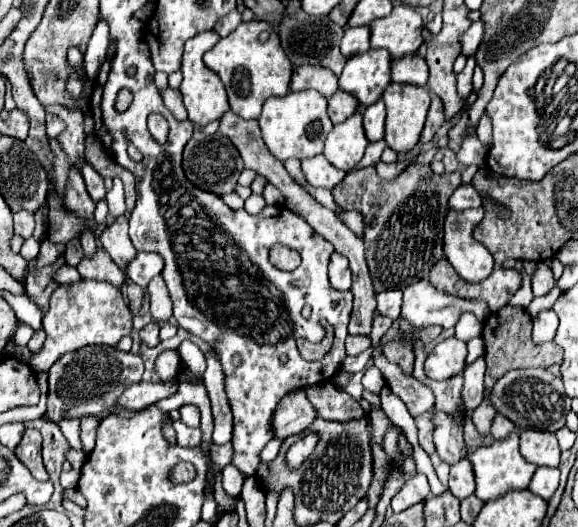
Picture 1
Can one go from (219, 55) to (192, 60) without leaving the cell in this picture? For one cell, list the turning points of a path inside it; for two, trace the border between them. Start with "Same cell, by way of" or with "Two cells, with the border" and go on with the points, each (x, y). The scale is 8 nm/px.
Two cells, with the border (221, 38), (211, 50), (204, 54), (203, 61), (210, 70), (216, 72), (222, 79), (222, 84), (224, 84), (227, 90), (231, 110)

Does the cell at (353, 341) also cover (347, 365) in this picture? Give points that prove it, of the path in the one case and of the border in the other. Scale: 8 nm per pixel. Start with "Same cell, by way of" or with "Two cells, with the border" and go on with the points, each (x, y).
Two cells, with the border (349, 355), (359, 355), (366, 349), (370, 348), (371, 346)

